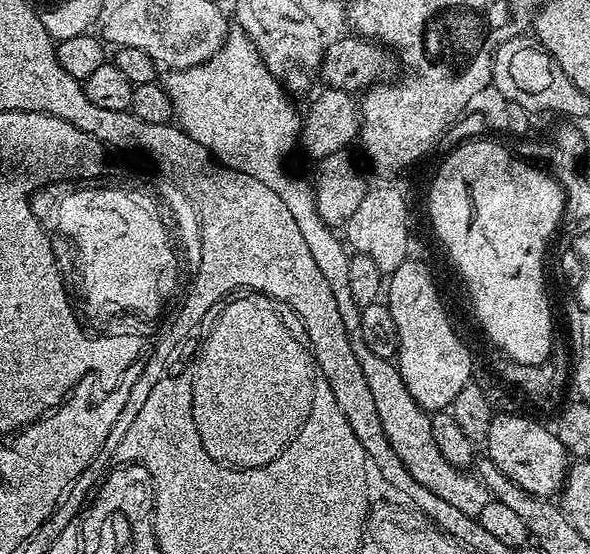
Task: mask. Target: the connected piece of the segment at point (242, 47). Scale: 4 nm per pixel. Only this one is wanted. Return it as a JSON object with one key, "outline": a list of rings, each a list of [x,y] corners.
{"outline":[[[241,28],[231,29],[223,46],[206,62],[167,74],[170,75],[164,79],[164,85],[180,129],[209,150],[223,166],[244,172],[260,180],[260,184],[268,184],[272,192],[284,200],[288,213],[296,219],[312,257],[316,259],[320,272],[324,272],[324,280],[328,280],[332,288],[332,296],[336,296],[336,308],[340,308],[352,352],[356,352],[355,359],[360,360],[364,380],[368,380],[368,388],[376,399],[380,424],[396,456],[404,460],[404,468],[408,468],[412,478],[424,484],[428,492],[460,508],[464,516],[479,519],[483,509],[491,502],[490,490],[479,477],[465,469],[458,469],[444,458],[432,436],[431,415],[423,410],[412,391],[406,387],[397,365],[389,358],[376,356],[364,340],[362,307],[348,288],[350,254],[347,243],[339,235],[338,239],[334,235],[337,233],[322,218],[314,199],[313,185],[307,179],[305,182],[297,178],[286,163],[294,146],[296,150],[300,142],[300,110],[290,103],[291,95],[286,87],[268,70],[260,52]]]}

